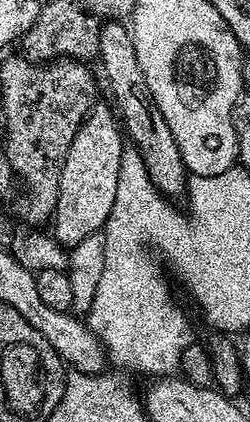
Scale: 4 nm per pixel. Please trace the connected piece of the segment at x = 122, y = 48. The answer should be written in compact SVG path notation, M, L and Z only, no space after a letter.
M110 20L101 27L97 58L101 62L106 80L109 81L109 90L113 93L112 105L120 116L132 149L140 152L149 179L156 190L160 190L166 199L177 200L180 194L182 197L186 193L187 171L175 144L175 136L171 136L171 128L167 128L163 112L159 112L153 103L153 97L147 88L147 76L143 76L143 68L139 68L139 56L135 56L133 35L124 21Z

